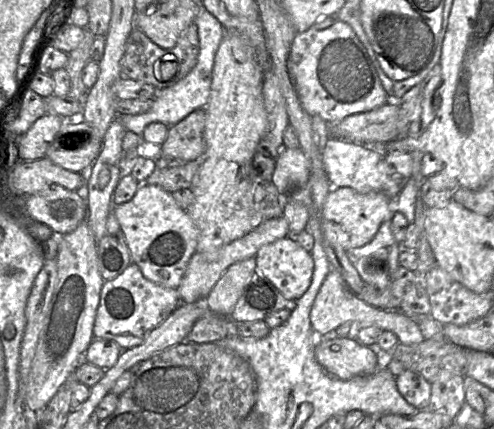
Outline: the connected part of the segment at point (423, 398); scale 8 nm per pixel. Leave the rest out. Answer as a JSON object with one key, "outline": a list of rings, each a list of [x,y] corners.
{"outline":[[[404,369],[395,377],[400,394],[418,410],[426,409],[430,403],[431,383],[421,374]]]}

